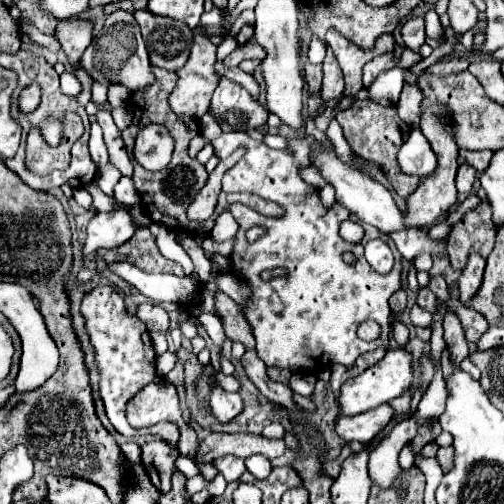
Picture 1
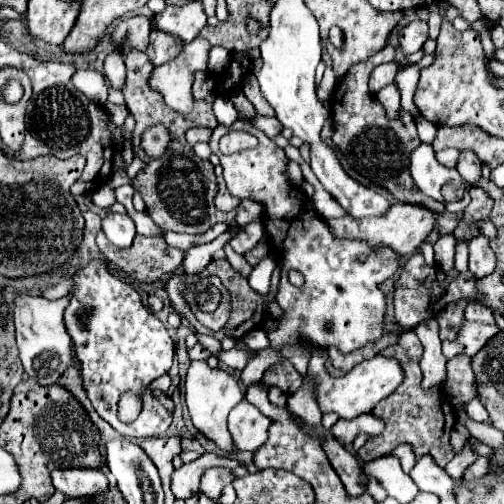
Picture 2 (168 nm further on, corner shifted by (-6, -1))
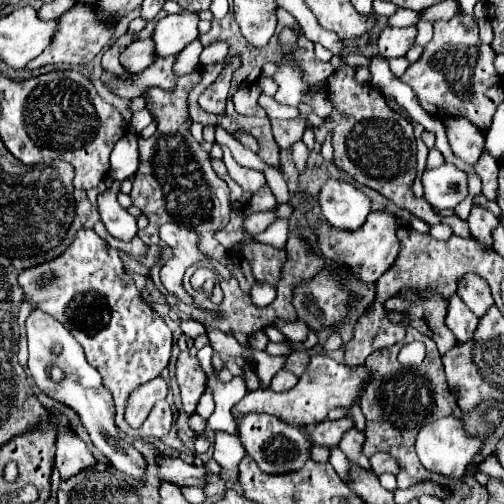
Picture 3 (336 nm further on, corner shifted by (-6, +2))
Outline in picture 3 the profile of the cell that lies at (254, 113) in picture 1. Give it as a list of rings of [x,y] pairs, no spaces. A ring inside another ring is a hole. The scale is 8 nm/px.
[[[294,118],[294,120],[272,120],[272,134],[280,150],[292,148],[298,140],[302,140],[302,134],[306,130],[306,120],[304,118]]]

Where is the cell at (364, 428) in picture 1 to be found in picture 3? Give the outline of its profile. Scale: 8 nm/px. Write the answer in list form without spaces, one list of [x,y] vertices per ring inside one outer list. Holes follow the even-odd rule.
[[[350,416],[334,420],[334,422],[332,420],[324,420],[324,422],[314,426],[314,430],[310,432],[310,440],[312,440],[314,446],[328,446],[328,448],[332,448],[332,446],[338,446],[342,434],[346,430],[350,430],[352,426],[354,426],[354,420]]]

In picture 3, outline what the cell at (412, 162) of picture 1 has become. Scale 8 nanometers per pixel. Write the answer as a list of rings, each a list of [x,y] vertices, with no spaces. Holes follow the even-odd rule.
[[[442,164],[436,170],[428,170],[422,174],[424,184],[424,200],[442,210],[456,208],[466,196],[466,174],[458,170],[454,164]]]

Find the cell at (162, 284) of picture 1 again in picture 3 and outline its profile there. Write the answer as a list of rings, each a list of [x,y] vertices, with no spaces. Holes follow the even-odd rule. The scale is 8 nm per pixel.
[[[32,310],[32,314],[26,320],[26,330],[28,330],[28,350],[30,350],[28,368],[30,368],[30,374],[36,386],[44,394],[48,394],[52,400],[68,406],[80,416],[80,422],[88,430],[92,444],[110,460],[110,464],[116,470],[128,476],[134,476],[134,478],[142,478],[146,472],[146,462],[132,444],[122,442],[120,430],[114,426],[116,412],[112,404],[112,394],[108,392],[108,388],[104,388],[102,376],[86,362],[80,344],[72,338],[72,334],[58,320],[54,320],[52,316],[40,310]],[[54,366],[58,366],[64,372],[64,378],[58,382],[54,382],[48,376]]]

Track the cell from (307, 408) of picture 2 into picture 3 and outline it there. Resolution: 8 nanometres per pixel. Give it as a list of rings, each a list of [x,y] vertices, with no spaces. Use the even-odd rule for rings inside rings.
[[[337,446],[330,448],[329,462],[332,464],[342,481],[345,483],[348,482],[350,468],[349,461],[346,455]]]

